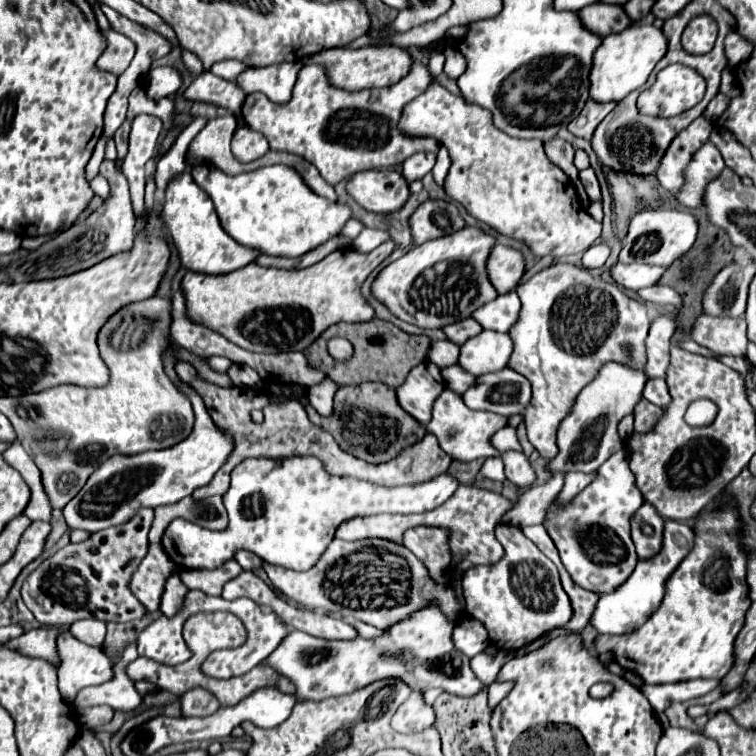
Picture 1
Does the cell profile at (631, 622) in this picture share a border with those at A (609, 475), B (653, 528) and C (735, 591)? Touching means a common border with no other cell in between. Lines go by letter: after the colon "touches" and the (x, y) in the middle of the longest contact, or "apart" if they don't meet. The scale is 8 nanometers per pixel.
A: touches (623, 582)
B: touches (660, 545)
C: touches (663, 594)

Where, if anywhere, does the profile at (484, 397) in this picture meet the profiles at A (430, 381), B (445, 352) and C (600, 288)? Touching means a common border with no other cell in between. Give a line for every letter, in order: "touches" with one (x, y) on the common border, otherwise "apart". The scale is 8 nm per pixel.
A: apart
B: apart
C: touches (528, 382)

